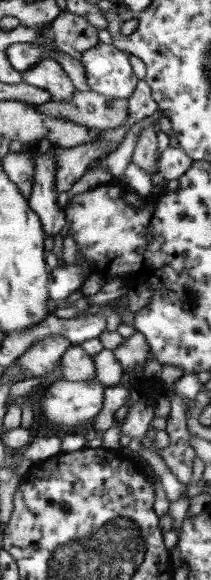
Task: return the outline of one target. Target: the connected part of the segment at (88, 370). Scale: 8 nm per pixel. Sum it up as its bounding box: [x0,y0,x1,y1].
[62,345,98,381]

